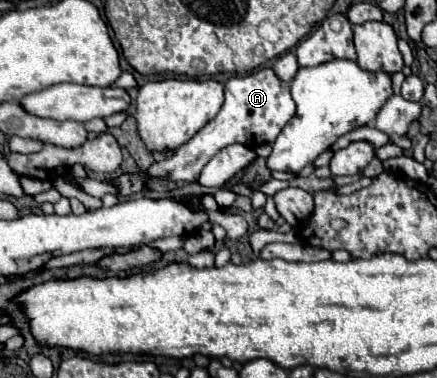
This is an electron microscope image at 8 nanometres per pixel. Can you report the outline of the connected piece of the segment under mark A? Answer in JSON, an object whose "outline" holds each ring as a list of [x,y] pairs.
{"outline":[[[261,68],[247,76],[231,76],[225,82],[225,104],[219,114],[207,122],[187,144],[175,150],[171,158],[159,158],[149,170],[149,176],[167,180],[195,182],[201,168],[225,146],[243,144],[257,148],[261,144],[273,144],[283,126],[295,116],[295,102],[289,94],[289,84],[281,82],[271,68]]]}

